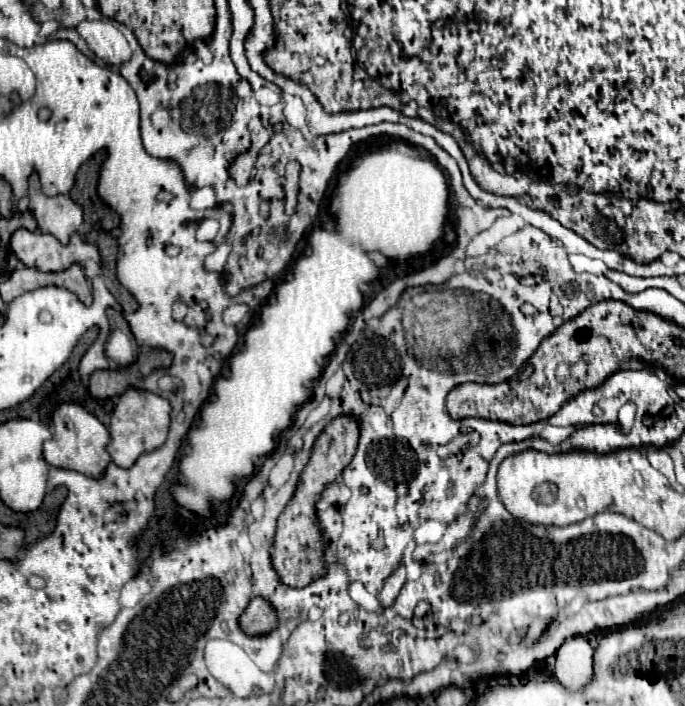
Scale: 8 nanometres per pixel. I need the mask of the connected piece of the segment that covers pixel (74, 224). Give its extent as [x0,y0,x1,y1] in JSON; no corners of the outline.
[28,175,82,243]

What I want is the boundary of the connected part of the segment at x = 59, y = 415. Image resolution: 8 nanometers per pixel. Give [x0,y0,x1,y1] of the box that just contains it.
[44,403,110,479]

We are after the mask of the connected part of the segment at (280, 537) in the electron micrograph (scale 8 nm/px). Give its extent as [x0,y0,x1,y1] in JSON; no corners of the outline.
[272,415,360,587]

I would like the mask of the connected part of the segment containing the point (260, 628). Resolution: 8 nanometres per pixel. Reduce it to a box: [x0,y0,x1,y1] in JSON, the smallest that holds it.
[240,597,276,635]

